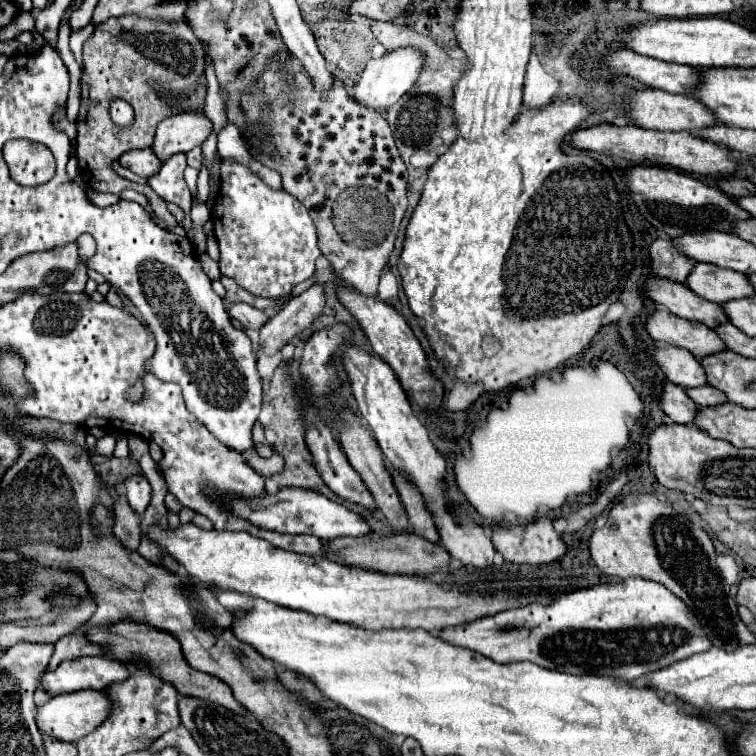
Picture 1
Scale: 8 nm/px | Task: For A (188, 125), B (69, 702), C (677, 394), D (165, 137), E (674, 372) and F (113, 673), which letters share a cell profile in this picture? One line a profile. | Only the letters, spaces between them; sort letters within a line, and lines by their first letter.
A D
B
C
E
F

